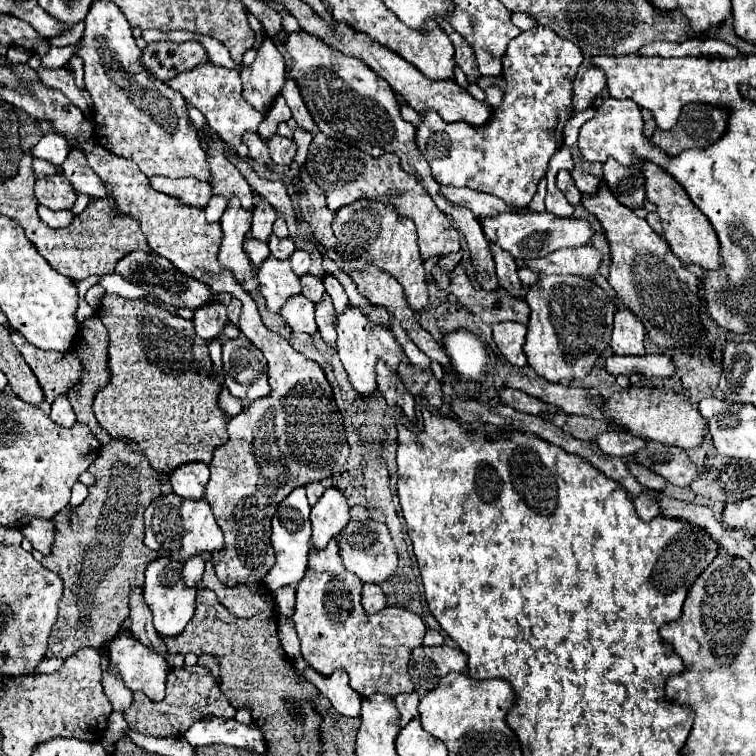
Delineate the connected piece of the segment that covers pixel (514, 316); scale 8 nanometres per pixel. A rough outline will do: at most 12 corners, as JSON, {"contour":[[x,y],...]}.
{"contour":[[463,266],[445,274],[441,290],[453,294],[485,324],[527,324],[529,306],[503,288],[473,286]]}

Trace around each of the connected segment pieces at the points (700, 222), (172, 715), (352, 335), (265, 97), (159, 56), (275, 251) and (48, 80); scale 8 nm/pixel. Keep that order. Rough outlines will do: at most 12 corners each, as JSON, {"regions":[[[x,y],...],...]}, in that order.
{"regions":[[[639,162],[645,198],[683,262],[717,270],[719,240],[685,188]],[[173,668],[167,696],[133,694],[129,730],[181,738],[207,716],[233,718],[213,676]],[[359,308],[337,316],[337,350],[361,398],[377,390],[375,364],[407,364],[391,330]],[[271,38],[241,68],[243,98],[267,116],[285,84],[285,58]],[[157,42],[143,64],[161,82],[209,62],[195,42]],[[269,238],[269,248],[275,258],[287,260],[295,244],[291,238]],[[39,68],[45,86],[61,90],[85,116],[91,114],[91,96],[79,90],[69,68]]]}

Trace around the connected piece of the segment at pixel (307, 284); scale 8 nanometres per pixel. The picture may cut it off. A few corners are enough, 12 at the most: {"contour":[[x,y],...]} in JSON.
{"contour":[[311,274],[299,278],[303,296],[319,304],[325,284]]}

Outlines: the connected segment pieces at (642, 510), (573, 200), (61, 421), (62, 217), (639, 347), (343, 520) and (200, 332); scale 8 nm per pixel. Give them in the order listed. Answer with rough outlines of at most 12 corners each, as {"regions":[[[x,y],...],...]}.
{"regions":[[[649,494],[635,498],[637,516],[645,522],[659,516],[659,502]],[[569,170],[557,174],[557,188],[571,206],[581,202],[581,192],[573,184]],[[65,396],[53,402],[49,418],[61,428],[75,424]],[[39,206],[39,218],[49,228],[69,226],[69,210],[47,210]],[[621,304],[611,336],[613,354],[643,356],[645,328]],[[327,488],[311,508],[311,544],[323,550],[349,522],[349,506]],[[219,302],[195,310],[197,336],[207,342],[219,338],[227,310]]]}

